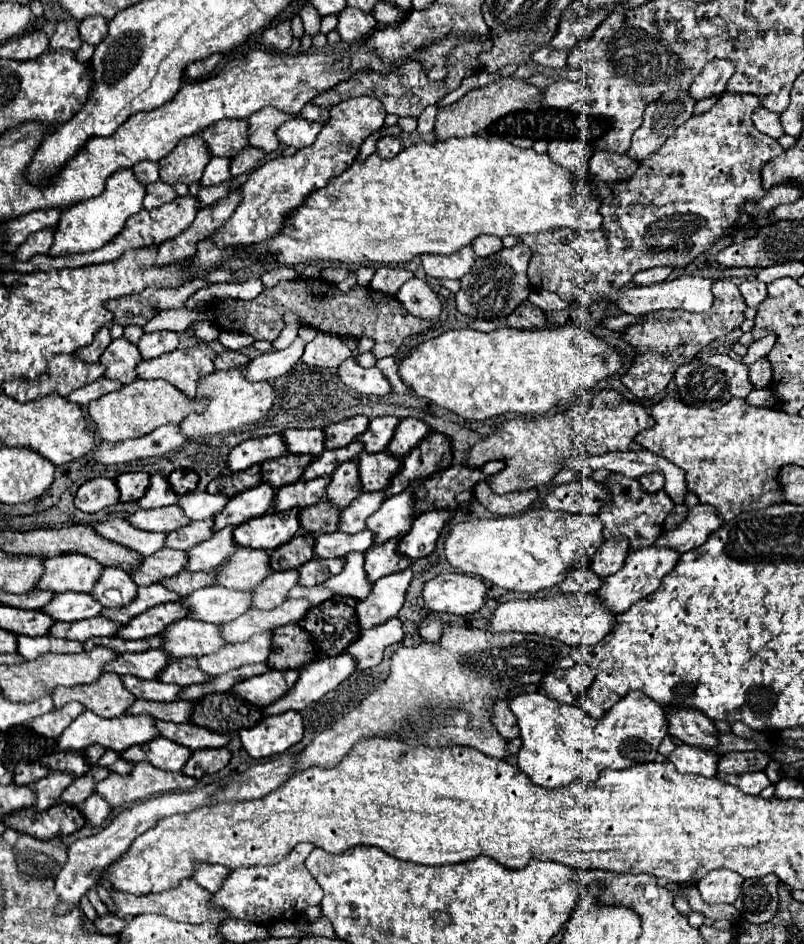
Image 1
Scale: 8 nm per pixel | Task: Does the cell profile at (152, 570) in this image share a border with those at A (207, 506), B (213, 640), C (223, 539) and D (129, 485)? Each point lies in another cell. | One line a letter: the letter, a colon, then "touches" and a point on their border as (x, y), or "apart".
A: apart
B: apart
C: touches (186, 559)
D: apart

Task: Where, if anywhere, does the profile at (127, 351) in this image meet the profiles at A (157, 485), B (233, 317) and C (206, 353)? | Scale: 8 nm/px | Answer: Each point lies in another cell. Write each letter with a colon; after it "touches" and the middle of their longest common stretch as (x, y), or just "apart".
A: apart
B: apart
C: touches (135, 368)

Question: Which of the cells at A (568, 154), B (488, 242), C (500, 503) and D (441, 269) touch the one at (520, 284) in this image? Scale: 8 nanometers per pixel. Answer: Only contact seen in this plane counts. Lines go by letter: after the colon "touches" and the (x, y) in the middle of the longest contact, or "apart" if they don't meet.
A: apart
B: touches (491, 254)
C: apart
D: touches (470, 269)

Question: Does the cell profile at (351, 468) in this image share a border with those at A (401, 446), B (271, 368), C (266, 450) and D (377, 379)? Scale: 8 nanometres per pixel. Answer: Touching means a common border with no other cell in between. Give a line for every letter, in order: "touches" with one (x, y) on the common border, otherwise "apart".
A: apart
B: apart
C: apart
D: apart

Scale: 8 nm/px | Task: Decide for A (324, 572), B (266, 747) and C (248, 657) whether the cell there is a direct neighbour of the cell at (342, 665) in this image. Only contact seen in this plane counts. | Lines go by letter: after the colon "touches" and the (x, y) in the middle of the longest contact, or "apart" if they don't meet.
A: apart
B: touches (283, 711)
C: apart

